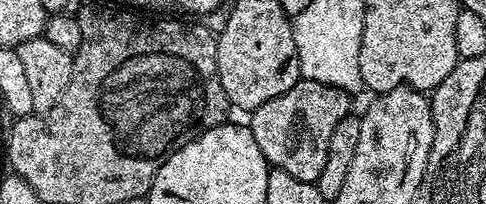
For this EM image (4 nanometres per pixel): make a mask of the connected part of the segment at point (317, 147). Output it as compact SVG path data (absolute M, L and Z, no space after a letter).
M302 78L287 94L279 94L279 98L271 98L271 102L252 109L253 117L247 120L247 127L270 166L287 170L299 182L316 184L327 162L327 150L331 150L331 134L335 134L335 126L339 126L342 118L350 115L349 100L350 93L343 89Z

